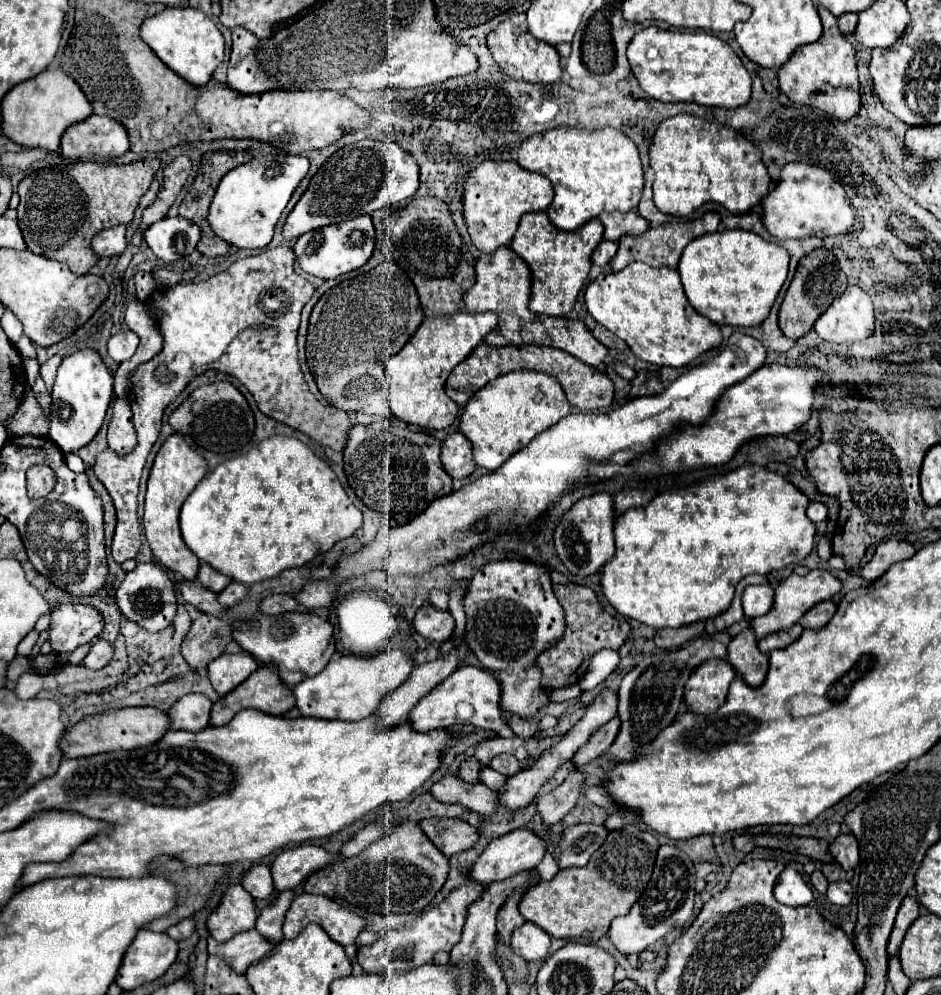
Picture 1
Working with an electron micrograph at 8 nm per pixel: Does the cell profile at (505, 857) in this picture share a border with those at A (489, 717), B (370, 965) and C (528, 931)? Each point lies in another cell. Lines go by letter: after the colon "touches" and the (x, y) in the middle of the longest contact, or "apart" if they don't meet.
A: apart
B: touches (475, 880)
C: apart

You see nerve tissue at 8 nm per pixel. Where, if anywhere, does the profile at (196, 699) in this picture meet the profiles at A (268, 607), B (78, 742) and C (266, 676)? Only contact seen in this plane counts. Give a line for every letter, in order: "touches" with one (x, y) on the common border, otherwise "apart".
A: apart
B: touches (171, 720)
C: touches (210, 713)

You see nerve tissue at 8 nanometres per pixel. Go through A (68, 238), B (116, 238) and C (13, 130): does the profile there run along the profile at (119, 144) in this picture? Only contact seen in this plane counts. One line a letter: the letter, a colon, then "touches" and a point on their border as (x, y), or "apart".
A: touches (75, 160)
B: apart
C: touches (71, 127)

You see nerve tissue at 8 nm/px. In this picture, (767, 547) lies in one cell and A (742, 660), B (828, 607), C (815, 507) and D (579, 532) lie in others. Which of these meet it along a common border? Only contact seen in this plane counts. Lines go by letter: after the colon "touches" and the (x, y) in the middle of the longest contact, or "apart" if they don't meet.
A: apart
B: apart
C: touches (808, 516)
D: touches (615, 547)

